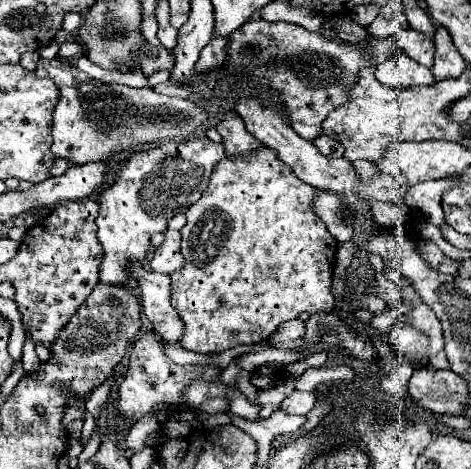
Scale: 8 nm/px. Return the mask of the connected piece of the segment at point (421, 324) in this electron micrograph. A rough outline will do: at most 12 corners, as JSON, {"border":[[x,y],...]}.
{"border":[[400,287],[404,297],[416,301],[408,323],[418,325],[430,339],[428,355],[444,349],[438,317],[410,287]]}

